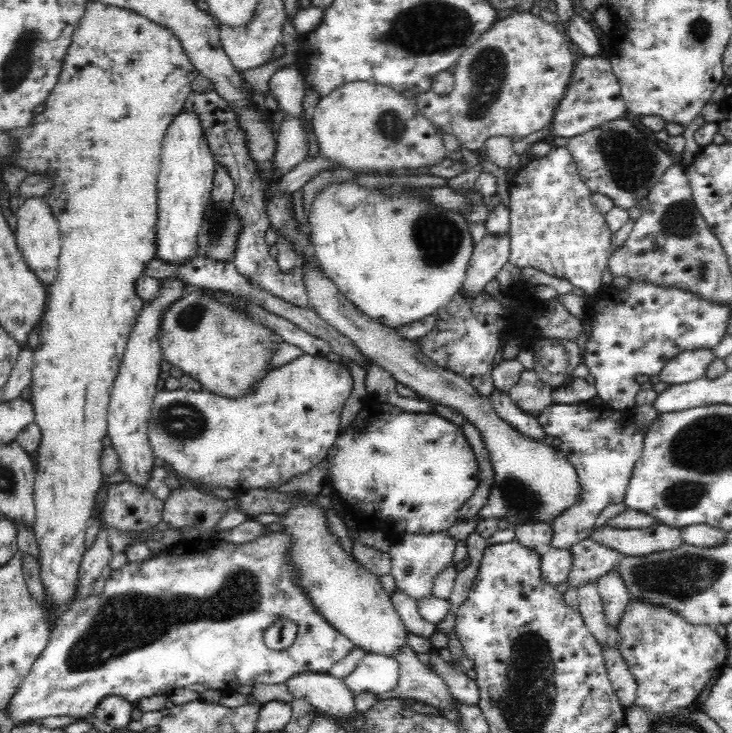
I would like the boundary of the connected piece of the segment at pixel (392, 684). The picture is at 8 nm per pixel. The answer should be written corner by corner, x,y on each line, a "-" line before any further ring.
367,653
355,669
342,679
354,697
361,692
382,695
396,688
399,682
399,664
392,656

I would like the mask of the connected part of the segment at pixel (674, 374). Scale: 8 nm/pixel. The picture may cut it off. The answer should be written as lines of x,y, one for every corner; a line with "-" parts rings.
710,349
685,351
668,360
658,372
660,381
669,385
680,385
704,377
705,370
715,359

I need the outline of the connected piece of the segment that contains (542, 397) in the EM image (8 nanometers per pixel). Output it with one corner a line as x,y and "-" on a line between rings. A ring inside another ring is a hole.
525,370
514,388
509,390
509,397
530,416
537,416
552,405
552,388
543,382
534,370

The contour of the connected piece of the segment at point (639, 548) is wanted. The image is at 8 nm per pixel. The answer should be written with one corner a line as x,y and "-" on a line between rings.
604,524
594,528
588,537
602,546
616,549
620,557
640,557
676,550
685,543
681,529
660,524
640,530
618,529

